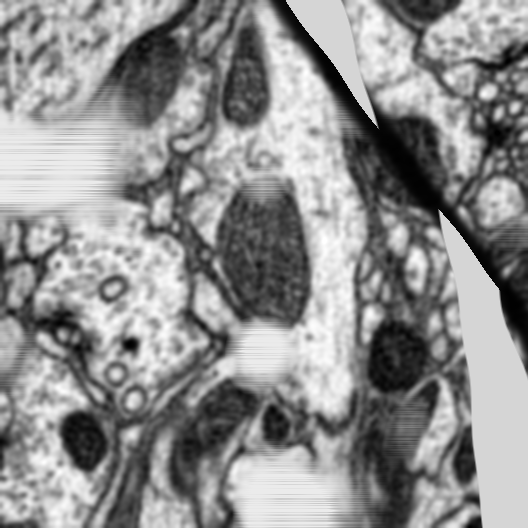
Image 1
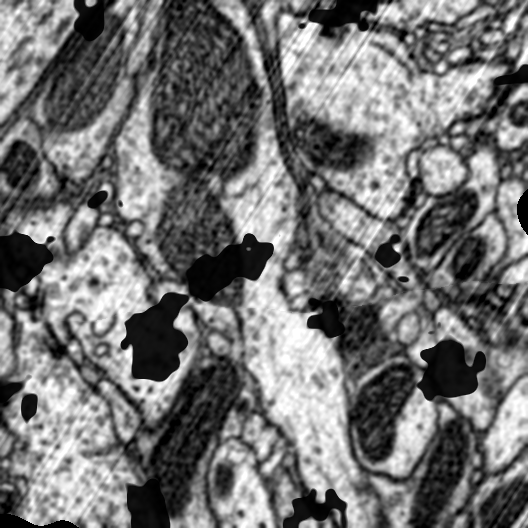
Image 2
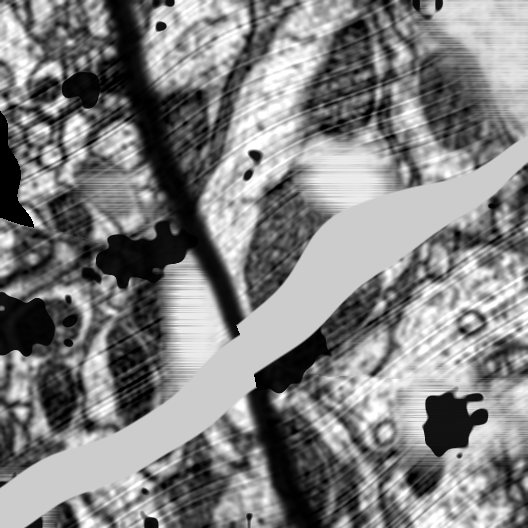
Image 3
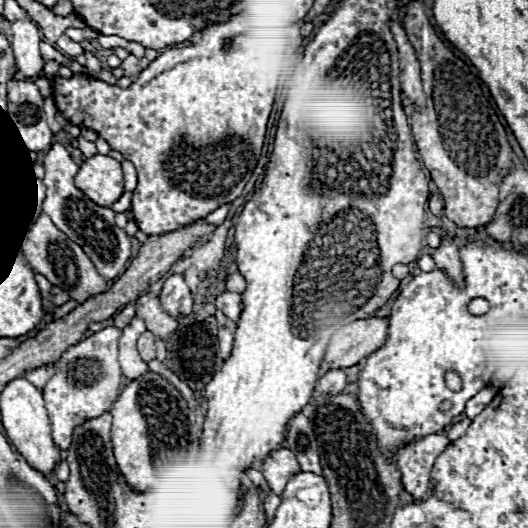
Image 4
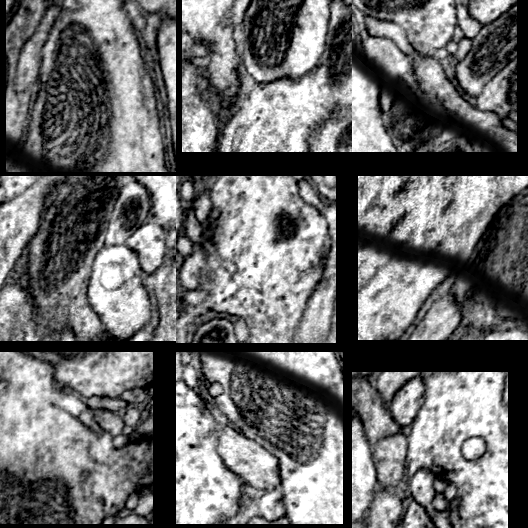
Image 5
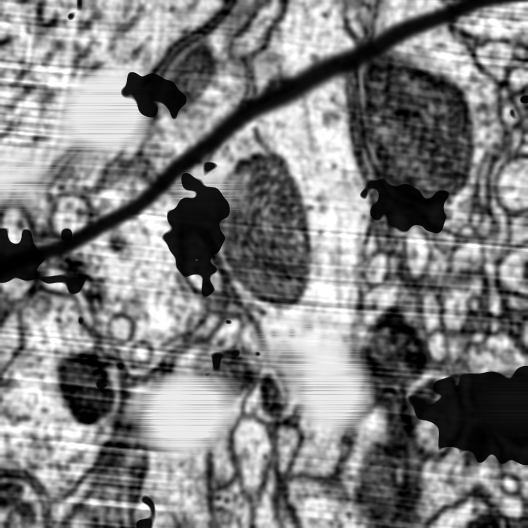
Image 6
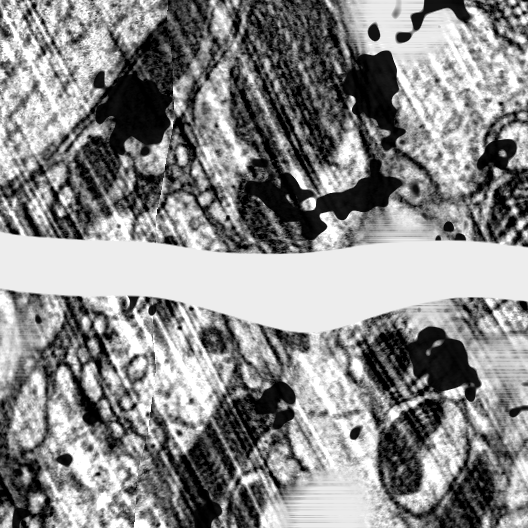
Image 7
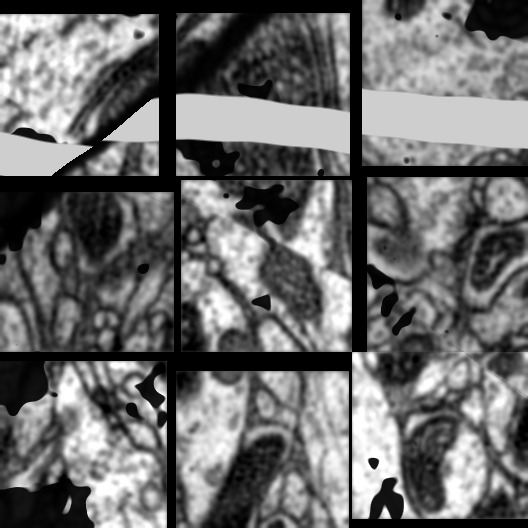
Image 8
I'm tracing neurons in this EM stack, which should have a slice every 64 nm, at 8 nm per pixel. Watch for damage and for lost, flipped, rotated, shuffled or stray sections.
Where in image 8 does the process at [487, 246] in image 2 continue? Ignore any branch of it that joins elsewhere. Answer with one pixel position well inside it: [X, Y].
[524, 298]

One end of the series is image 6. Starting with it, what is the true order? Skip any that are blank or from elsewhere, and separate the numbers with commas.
6, 1, 3, 5, 4, 2, 7, 8

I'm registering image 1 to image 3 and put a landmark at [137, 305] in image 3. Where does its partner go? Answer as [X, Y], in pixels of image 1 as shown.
[418, 359]

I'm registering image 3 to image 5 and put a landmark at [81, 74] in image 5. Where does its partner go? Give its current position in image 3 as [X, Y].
[339, 69]

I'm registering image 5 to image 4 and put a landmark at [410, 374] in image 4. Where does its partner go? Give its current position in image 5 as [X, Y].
[195, 493]

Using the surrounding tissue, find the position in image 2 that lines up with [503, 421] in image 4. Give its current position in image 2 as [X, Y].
[48, 361]

